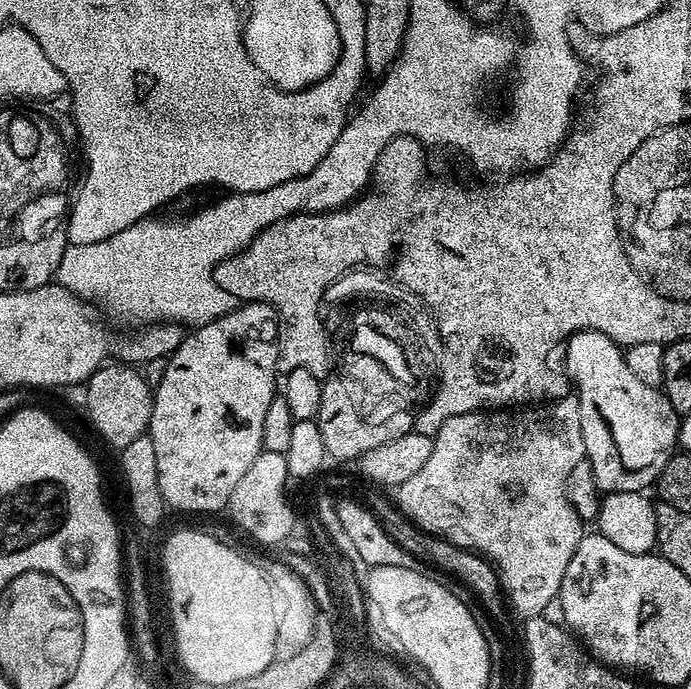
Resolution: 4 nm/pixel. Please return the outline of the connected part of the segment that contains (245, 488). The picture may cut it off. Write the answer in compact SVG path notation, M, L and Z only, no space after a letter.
M261 451L254 462L250 462L250 470L242 474L238 486L234 486L234 494L226 505L226 512L236 519L236 524L244 532L249 532L254 539L264 546L268 542L280 540L290 526L290 513L284 508L284 483L289 478L286 458L282 452Z

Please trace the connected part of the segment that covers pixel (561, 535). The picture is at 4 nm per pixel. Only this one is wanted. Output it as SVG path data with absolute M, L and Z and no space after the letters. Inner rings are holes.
M574 394L566 395L561 400L541 403L539 406L520 406L515 410L485 410L458 414L442 422L442 426L437 430L432 441L430 458L426 458L426 463L422 466L422 470L418 470L418 474L414 474L395 489L394 500L401 512L419 529L443 537L460 548L475 550L480 556L487 558L499 576L503 595L513 613L516 611L520 618L542 616L546 602L559 596L562 578L566 574L566 566L570 566L570 558L574 558L574 550L578 550L578 542L586 535L585 521L580 519L575 506L569 502L566 494L566 482L570 478L570 470L574 470L574 466L578 466L578 462L582 462L585 458L580 399Z

